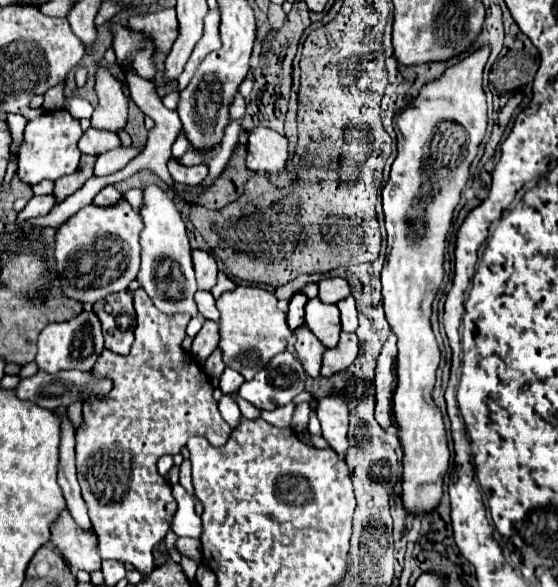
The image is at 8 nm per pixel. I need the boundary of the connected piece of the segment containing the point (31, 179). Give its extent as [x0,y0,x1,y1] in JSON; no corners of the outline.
[18,108,82,184]

